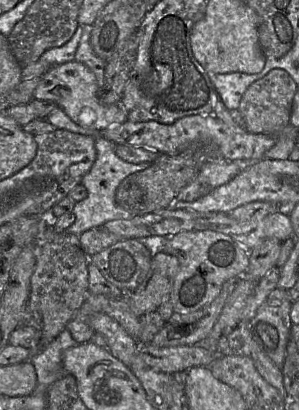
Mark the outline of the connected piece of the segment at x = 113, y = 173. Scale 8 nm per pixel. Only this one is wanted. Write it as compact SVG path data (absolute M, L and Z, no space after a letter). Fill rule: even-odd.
M54 109L46 119L50 124L54 125L57 129L68 130L70 132L78 133L85 136L91 136L95 139L95 148L97 152L96 160L91 170L84 176L82 185L88 189L89 197L76 203L74 214L76 215L76 222L69 227L71 234L80 236L86 231L102 228L106 223L116 220L130 220L135 217L131 212L121 207L117 200L116 194L123 181L130 175L148 169L153 163L144 162L139 164L132 164L122 160L115 153L116 143L106 140L100 135L100 131L88 129L79 126L73 122L65 112L60 109Z

